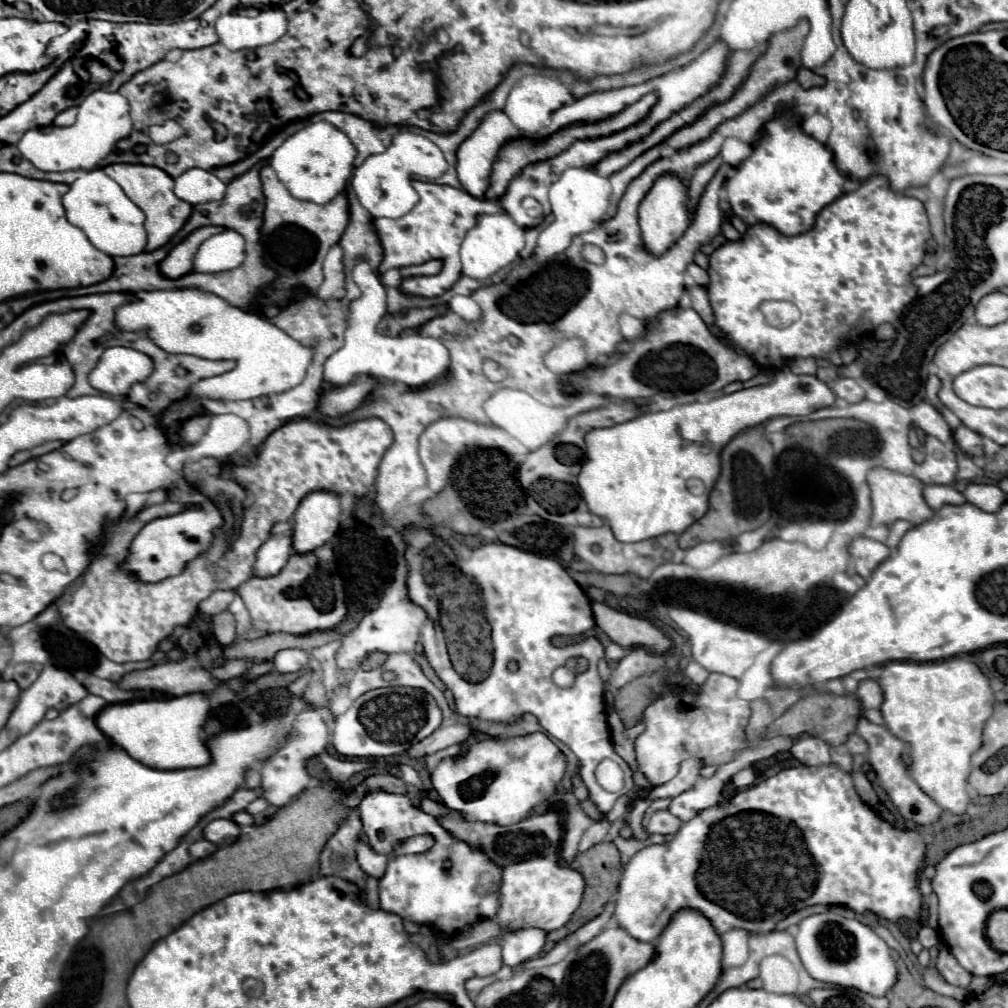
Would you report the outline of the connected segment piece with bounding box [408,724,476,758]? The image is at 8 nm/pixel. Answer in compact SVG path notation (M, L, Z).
M450 724L450 726L440 726L432 736L424 738L422 742L414 744L408 754L414 756L414 758L420 758L420 756L428 756L428 754L434 754L442 748L448 748L452 744L460 744L460 742L466 742L466 740L472 740L474 736L474 728L468 726L468 724Z

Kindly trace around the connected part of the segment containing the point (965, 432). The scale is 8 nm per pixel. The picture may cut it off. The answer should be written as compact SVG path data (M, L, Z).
M960 426L954 430L954 440L958 444L958 448L968 454L970 458L982 458L984 456L984 448L982 448L982 438L978 432L966 428L966 426Z

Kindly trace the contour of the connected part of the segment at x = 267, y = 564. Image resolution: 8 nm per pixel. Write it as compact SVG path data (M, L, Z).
M288 530L282 536L270 536L256 554L252 576L260 578L276 576L280 568L284 568L284 564L288 562L290 554L292 554L292 530Z

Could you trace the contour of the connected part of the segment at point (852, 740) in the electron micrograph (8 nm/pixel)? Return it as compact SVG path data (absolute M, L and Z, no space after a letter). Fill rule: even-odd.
M852 734L852 736L848 736L848 740L846 740L846 750L850 752L850 754L866 754L866 750L868 750L868 744L858 736L858 734Z

